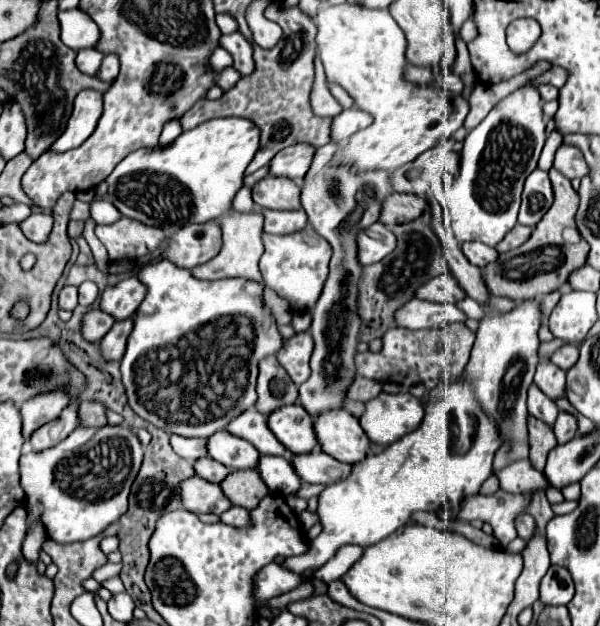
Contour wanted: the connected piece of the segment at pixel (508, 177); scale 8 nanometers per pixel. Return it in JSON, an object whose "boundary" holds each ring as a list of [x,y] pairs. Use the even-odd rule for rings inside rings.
{"boundary":[[[525,85],[501,99],[489,115],[469,131],[461,151],[461,173],[443,193],[457,241],[481,241],[495,247],[505,233],[513,229],[525,177],[537,167],[545,137],[541,97],[533,85]]]}

